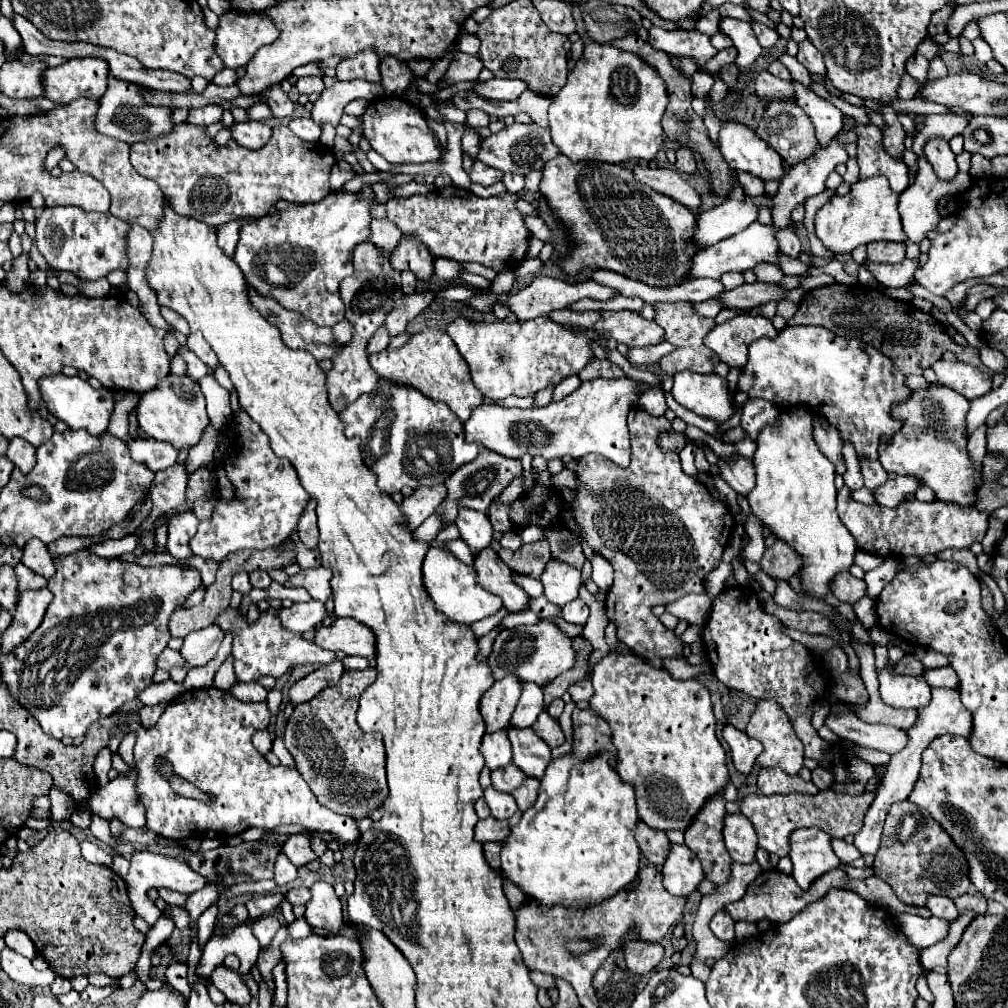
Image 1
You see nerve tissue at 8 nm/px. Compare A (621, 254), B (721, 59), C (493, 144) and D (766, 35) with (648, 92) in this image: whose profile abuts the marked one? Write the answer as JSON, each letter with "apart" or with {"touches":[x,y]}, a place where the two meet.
{"A":{"touches":[588,159]},"B":"apart","C":{"touches":[553,141]},"D":"apart"}

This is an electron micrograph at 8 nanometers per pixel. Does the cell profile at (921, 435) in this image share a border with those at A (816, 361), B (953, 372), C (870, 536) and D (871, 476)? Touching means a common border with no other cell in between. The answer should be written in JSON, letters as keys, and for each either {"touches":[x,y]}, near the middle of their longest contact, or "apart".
{"A":{"touches":[895,417]},"B":{"touches":[953,390]},"C":{"touches":[956,502]},"D":{"touches":[883,466]}}

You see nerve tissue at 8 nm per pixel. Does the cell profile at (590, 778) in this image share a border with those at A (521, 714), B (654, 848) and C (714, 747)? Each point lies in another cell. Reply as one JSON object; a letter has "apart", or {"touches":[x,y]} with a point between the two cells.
{"A":"apart","B":{"touches":[637,841]},"C":{"touches":[633,790]}}

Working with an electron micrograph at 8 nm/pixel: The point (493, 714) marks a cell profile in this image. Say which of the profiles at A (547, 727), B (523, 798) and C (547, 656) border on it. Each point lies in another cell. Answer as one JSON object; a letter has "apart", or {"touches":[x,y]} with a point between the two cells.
{"A":"apart","B":"apart","C":{"touches":[510,675]}}

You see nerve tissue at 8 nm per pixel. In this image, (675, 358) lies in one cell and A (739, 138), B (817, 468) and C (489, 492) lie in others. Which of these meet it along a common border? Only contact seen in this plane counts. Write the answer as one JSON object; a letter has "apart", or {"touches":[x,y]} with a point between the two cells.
{"A":"apart","B":"apart","C":"apart"}

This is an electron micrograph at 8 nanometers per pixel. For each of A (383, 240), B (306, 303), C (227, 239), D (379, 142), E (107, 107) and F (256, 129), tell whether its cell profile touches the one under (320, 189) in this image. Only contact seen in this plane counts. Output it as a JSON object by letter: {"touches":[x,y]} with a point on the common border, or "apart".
{"A":"apart","B":{"touches":[318,201]},"C":{"touches":[231,220]},"D":"apart","E":{"touches":[154,137]},"F":{"touches":[252,148]}}

